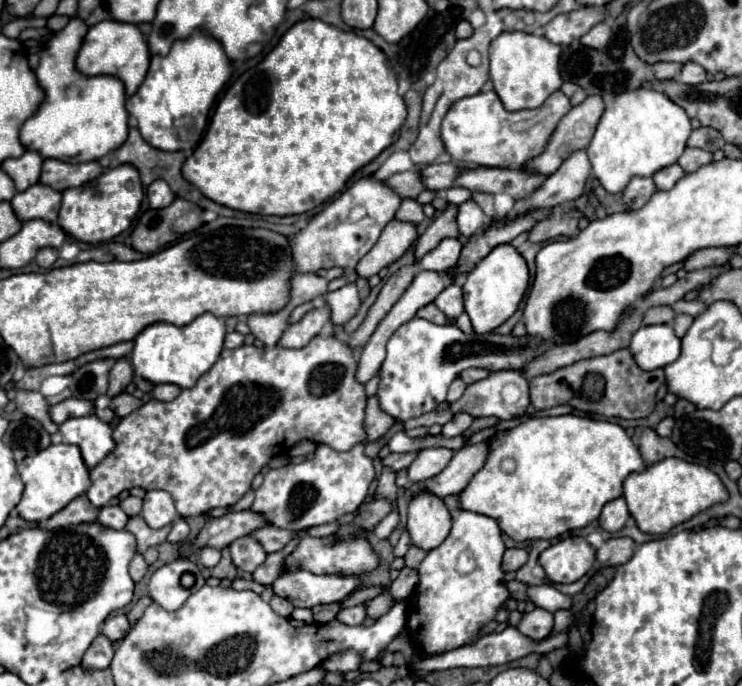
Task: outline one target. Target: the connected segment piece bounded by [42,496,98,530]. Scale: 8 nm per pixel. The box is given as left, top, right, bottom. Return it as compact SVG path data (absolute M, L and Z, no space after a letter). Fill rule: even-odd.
M80 496L80 498L74 498L64 510L48 518L42 524L42 530L58 530L58 528L68 528L72 524L80 524L80 522L94 522L96 514L98 510L88 502L88 498Z

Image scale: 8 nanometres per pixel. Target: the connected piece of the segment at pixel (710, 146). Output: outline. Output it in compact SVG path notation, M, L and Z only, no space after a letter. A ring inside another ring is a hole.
M698 128L688 138L688 148L702 148L708 152L716 152L724 146L724 138L714 128Z

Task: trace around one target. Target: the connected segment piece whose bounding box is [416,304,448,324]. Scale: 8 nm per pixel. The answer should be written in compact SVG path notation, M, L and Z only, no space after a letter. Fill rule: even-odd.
M428 304L428 306L420 308L416 316L418 316L418 318L426 318L426 320L436 322L436 324L446 324L446 322L448 322L448 320L446 320L446 316L444 316L444 314L434 306L434 304Z

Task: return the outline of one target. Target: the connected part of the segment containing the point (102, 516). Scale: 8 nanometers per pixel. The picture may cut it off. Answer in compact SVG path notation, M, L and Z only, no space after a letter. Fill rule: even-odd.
M104 506L96 518L98 524L112 528L112 530L122 530L128 522L128 516L118 508L118 506Z

